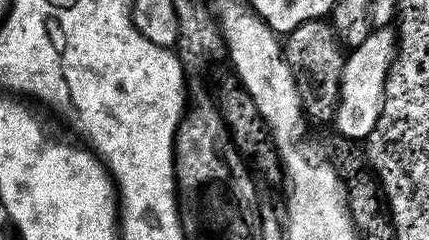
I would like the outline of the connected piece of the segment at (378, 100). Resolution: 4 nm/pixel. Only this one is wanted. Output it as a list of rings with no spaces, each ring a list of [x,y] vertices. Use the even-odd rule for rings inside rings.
[[[388,26],[370,30],[358,47],[348,52],[341,71],[341,96],[337,99],[335,128],[345,139],[368,140],[381,116],[385,100],[385,78],[395,54],[395,35]]]

